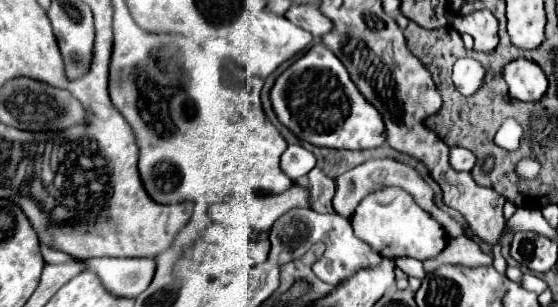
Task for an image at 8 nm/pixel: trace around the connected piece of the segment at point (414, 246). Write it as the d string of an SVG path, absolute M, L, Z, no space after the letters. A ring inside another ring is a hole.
M385 186L365 196L351 216L351 226L357 238L367 242L385 258L407 256L423 262L437 256L447 244L447 232L443 226L433 216L429 216L429 212L419 208L409 192L397 186Z

